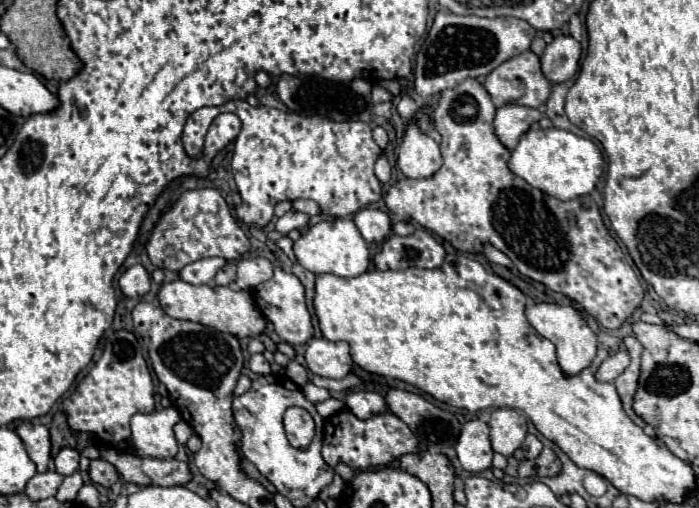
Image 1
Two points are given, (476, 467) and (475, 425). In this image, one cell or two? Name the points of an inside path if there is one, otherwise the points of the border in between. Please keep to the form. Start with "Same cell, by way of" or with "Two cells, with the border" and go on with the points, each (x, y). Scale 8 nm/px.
Same cell, by way of (461, 447)

